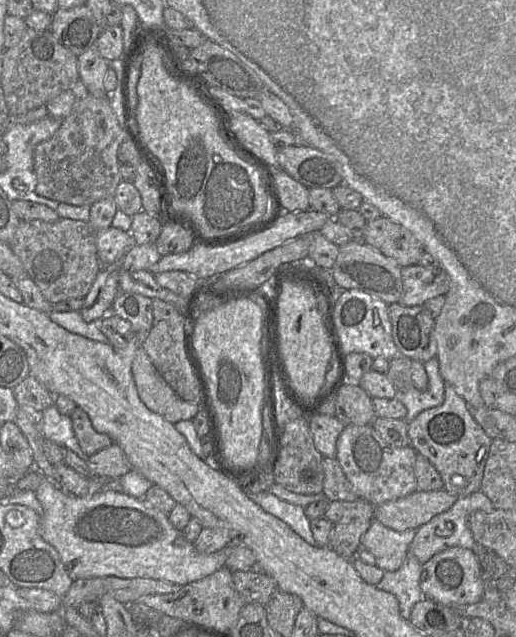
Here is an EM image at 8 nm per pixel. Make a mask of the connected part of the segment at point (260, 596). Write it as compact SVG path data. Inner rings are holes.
M233 571L232 581L245 604L259 603L266 606L277 589L273 579L264 572Z

